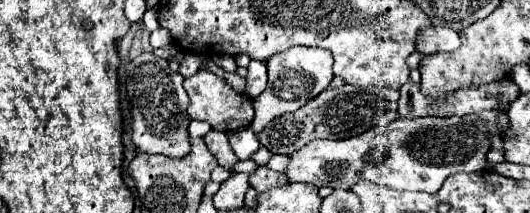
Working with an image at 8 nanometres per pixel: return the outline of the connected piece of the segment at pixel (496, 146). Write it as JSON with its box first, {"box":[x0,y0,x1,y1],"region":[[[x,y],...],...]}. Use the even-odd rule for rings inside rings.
{"box":[487,138,505,166],"region":[[[497,138],[497,140],[491,144],[491,150],[489,150],[489,154],[487,154],[487,160],[489,160],[489,164],[493,164],[493,166],[505,160],[505,150],[503,150],[503,140],[501,140],[501,138]]]}

